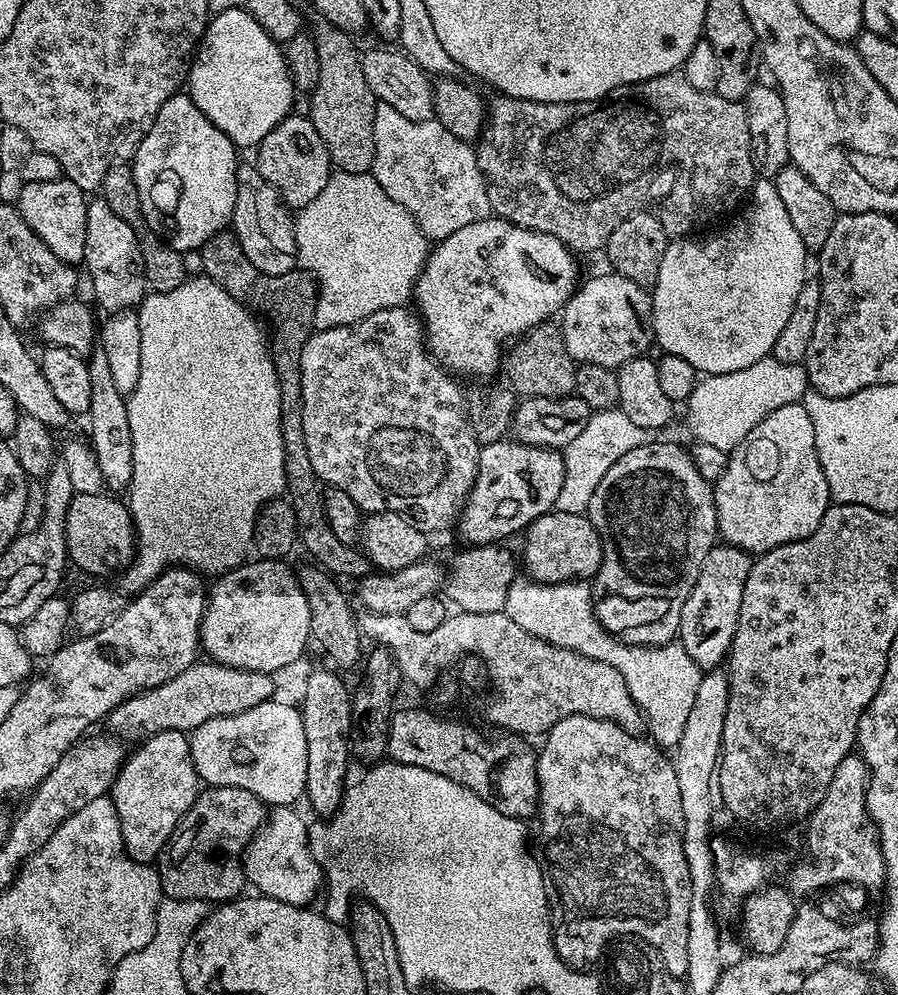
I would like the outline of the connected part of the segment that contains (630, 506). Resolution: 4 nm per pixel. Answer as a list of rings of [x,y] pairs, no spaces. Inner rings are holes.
[[[642,444],[628,454],[623,454],[614,466],[610,466],[590,497],[589,506],[586,511],[589,522],[599,534],[602,542],[602,562],[591,581],[592,608],[596,611],[596,617],[601,626],[610,635],[621,640],[624,644],[633,644],[639,648],[661,648],[664,644],[671,644],[677,639],[680,631],[680,619],[682,618],[682,606],[686,606],[686,598],[690,598],[690,590],[694,590],[694,582],[698,578],[698,570],[702,570],[702,562],[706,554],[710,554],[713,544],[718,540],[718,529],[716,526],[716,493],[713,485],[698,470],[698,466],[692,460],[691,451],[687,447],[679,448],[676,444]]]

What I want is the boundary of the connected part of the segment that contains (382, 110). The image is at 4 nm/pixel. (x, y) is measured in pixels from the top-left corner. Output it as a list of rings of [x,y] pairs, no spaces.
[[[377,103],[374,110],[374,162],[370,175],[416,220],[416,225],[424,231],[424,235],[439,242],[454,234],[454,230],[462,230],[462,226],[470,226],[470,222],[489,219],[492,207],[486,194],[484,179],[476,161],[475,147],[467,140],[454,138],[446,126],[433,118],[422,122],[410,122],[410,118],[402,118],[394,106]]]

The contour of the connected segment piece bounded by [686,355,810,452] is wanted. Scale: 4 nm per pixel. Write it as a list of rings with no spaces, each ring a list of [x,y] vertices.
[[[770,355],[743,370],[699,379],[686,401],[686,422],[697,443],[731,452],[762,418],[784,405],[801,403],[809,388],[803,363],[780,363]]]

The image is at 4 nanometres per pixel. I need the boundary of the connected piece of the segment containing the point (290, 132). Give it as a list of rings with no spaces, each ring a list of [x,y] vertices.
[[[289,114],[281,124],[274,126],[274,130],[262,138],[254,152],[254,167],[260,171],[262,178],[266,178],[266,182],[270,182],[270,186],[278,190],[280,197],[292,210],[305,208],[314,202],[334,171],[326,146],[322,138],[318,138],[318,130],[314,130],[312,121],[307,115],[296,115]]]

